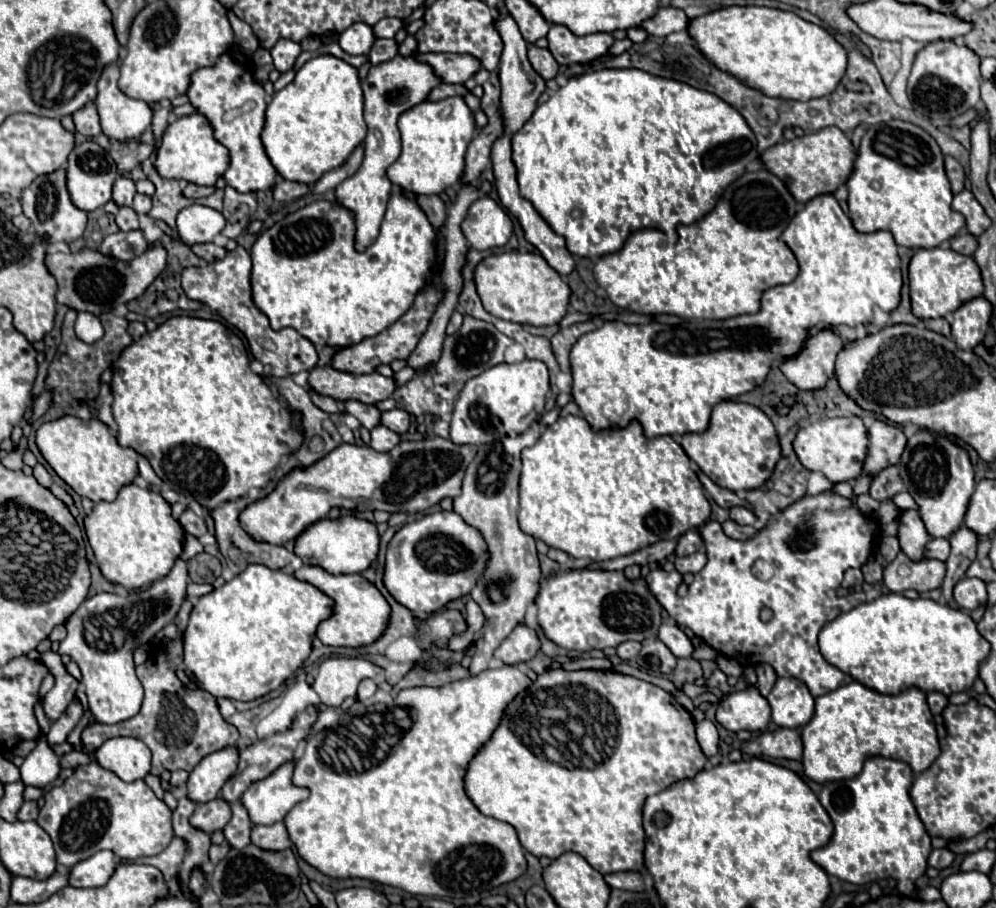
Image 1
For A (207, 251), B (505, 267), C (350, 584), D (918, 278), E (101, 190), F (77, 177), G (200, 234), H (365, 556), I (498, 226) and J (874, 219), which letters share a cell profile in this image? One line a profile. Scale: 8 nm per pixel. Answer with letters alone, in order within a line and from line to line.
A
B
C
D
E F
G
H
I
J

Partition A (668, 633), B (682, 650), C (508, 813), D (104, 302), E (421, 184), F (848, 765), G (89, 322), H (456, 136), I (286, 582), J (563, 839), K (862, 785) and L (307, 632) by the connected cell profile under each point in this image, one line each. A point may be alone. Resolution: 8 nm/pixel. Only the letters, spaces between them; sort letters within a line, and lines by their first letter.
A B
C J
D
E H
F
G
I L
K

